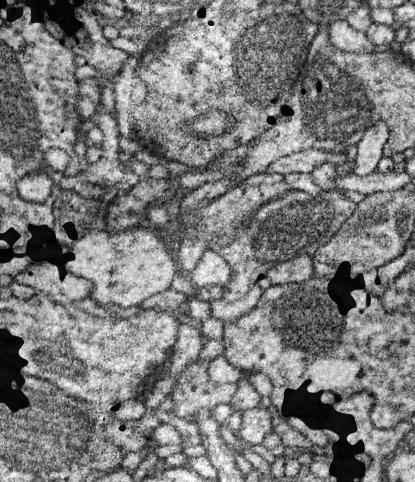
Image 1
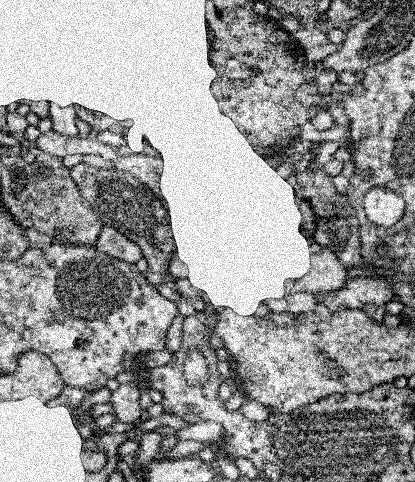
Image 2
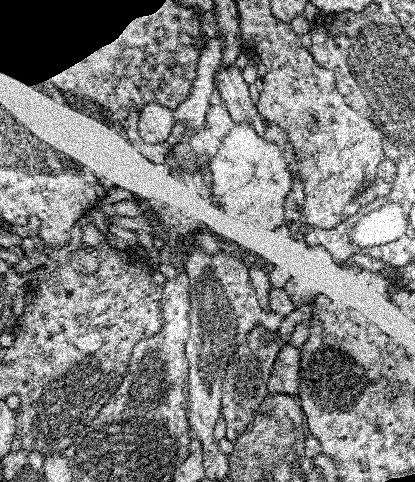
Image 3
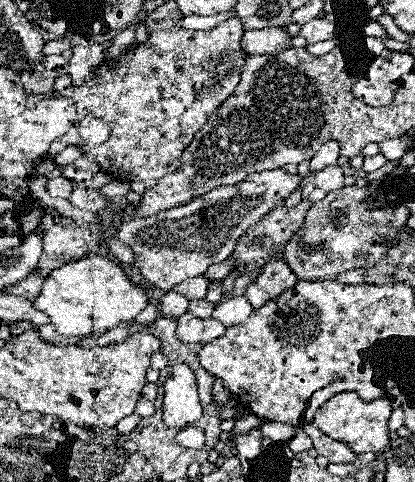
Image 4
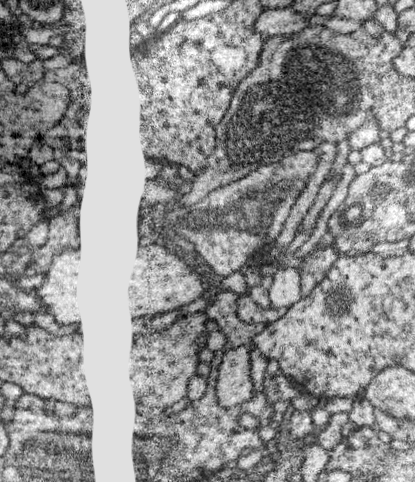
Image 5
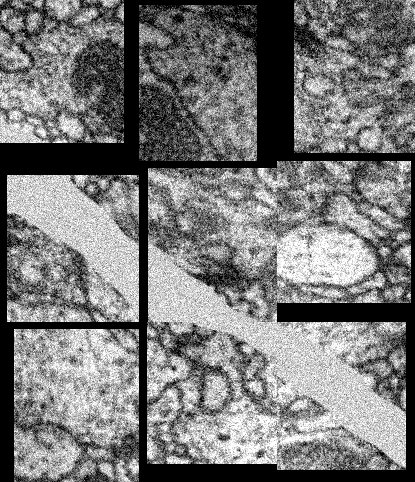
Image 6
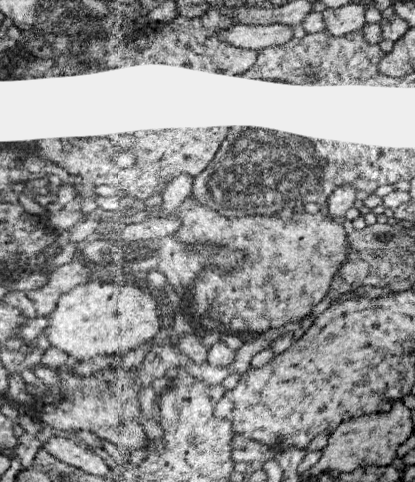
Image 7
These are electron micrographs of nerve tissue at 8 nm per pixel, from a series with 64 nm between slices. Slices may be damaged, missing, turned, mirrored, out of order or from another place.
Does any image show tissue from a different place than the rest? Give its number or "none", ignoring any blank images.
none

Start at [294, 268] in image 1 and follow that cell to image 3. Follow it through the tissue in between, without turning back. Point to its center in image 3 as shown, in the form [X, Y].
[286, 377]

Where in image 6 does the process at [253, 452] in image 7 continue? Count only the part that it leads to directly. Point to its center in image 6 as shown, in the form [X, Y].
[164, 411]

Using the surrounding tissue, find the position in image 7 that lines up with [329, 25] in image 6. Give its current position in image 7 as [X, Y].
[114, 17]

